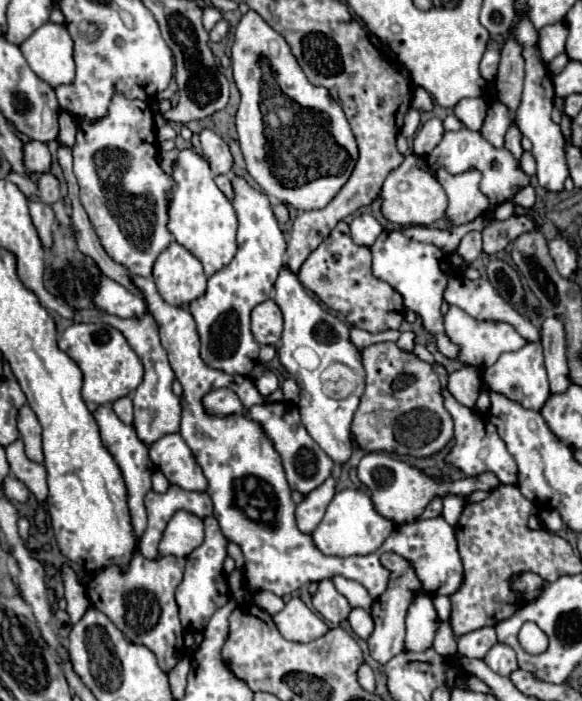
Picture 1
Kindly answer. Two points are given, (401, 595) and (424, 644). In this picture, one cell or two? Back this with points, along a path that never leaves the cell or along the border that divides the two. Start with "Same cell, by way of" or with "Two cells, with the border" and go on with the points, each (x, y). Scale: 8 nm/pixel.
Two cells, with the border (406, 649), (406, 613), (409, 611), (410, 605), (413, 604), (414, 597), (420, 596), (421, 594), (425, 594)

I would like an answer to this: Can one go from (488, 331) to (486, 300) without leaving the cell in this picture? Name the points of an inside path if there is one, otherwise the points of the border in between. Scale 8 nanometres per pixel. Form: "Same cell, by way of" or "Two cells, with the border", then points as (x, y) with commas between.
Two cells, with the border (450, 305), (458, 306), (477, 320), (507, 322), (528, 343)

